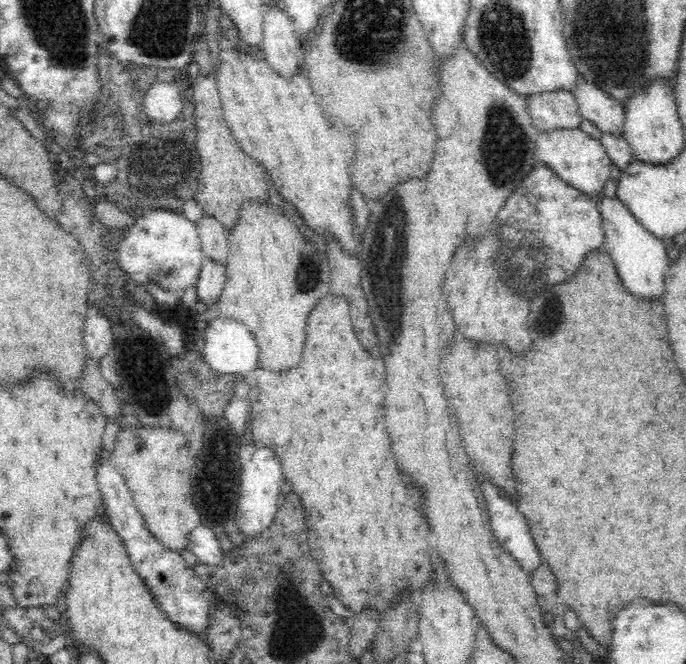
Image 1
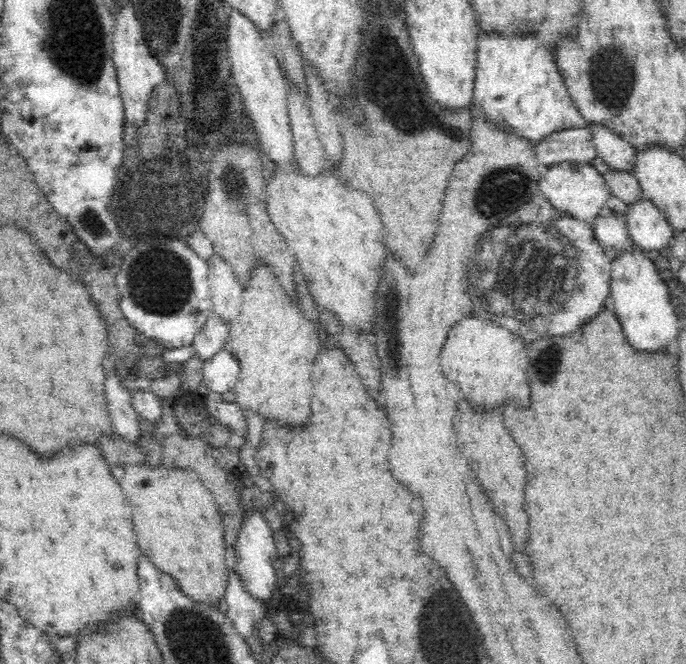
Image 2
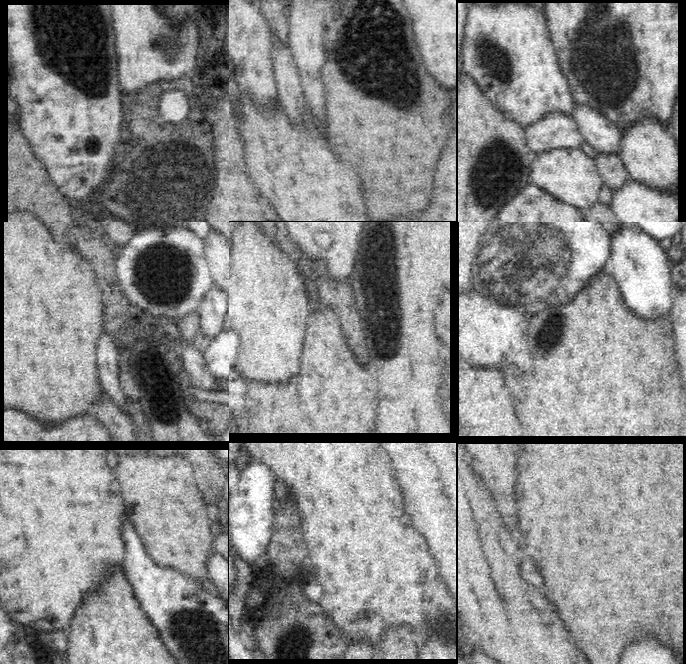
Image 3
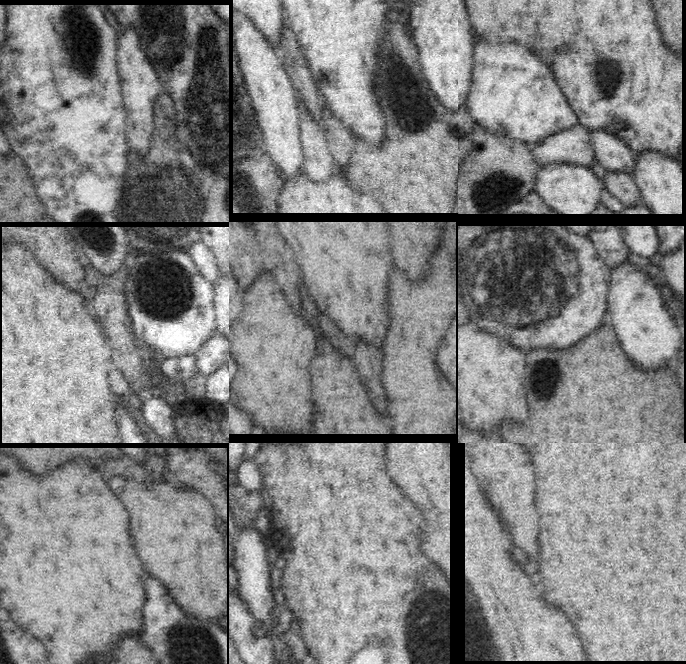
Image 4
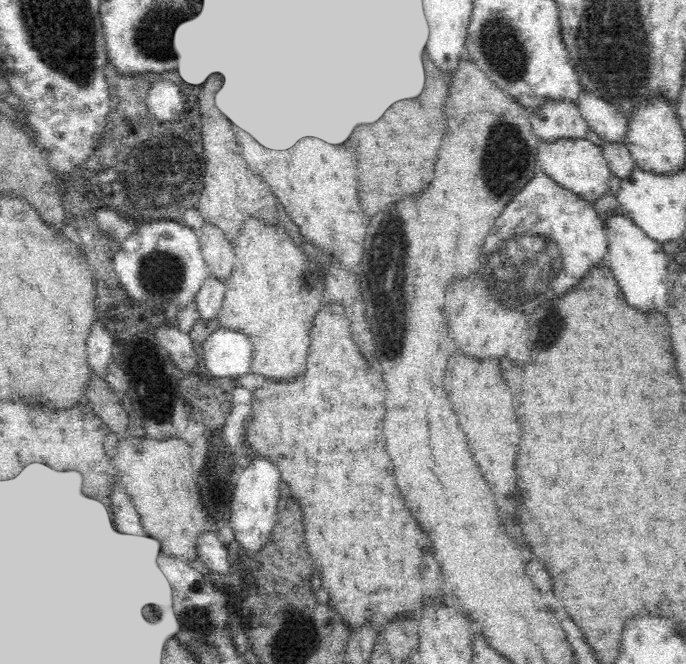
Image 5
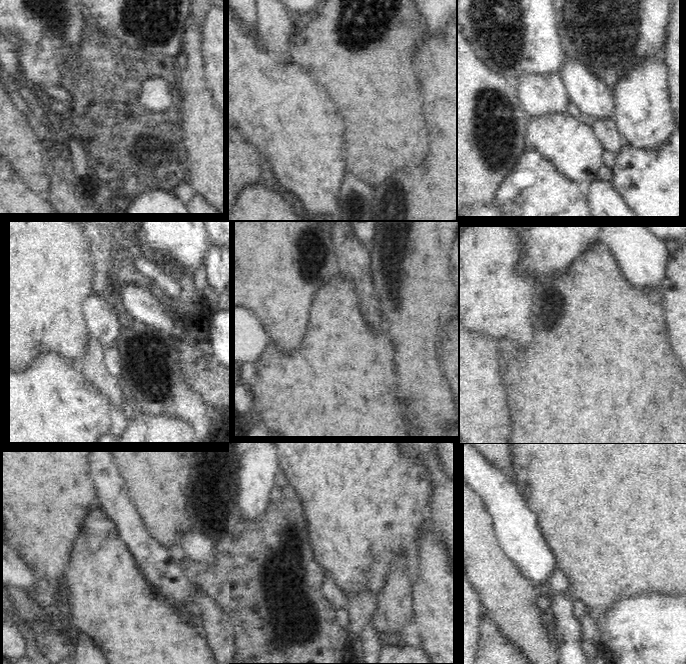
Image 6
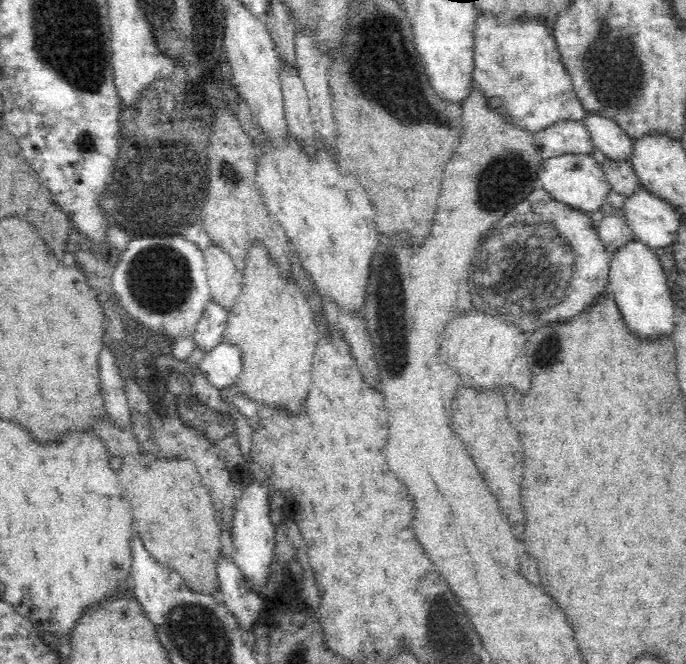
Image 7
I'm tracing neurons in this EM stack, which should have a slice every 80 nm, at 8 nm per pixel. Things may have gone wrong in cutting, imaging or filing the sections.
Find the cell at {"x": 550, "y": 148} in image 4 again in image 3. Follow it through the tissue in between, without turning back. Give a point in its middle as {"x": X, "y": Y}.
{"x": 556, "y": 129}

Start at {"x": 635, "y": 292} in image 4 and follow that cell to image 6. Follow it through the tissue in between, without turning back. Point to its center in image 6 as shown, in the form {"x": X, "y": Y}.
{"x": 644, "y": 256}

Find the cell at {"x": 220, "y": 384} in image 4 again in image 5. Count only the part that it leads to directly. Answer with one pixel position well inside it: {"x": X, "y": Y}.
{"x": 227, "y": 353}

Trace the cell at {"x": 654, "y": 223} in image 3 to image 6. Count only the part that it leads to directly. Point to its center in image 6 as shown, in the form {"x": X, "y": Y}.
{"x": 662, "y": 185}

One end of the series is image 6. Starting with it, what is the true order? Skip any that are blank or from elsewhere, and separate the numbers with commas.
6, 1, 5, 3, 7, 2, 4

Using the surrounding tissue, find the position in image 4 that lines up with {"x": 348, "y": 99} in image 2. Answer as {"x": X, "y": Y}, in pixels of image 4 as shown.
{"x": 352, "y": 90}

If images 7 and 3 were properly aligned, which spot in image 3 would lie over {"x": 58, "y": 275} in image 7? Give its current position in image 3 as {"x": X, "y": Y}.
{"x": 61, "y": 273}

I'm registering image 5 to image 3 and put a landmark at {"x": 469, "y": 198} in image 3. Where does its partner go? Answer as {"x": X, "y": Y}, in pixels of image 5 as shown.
{"x": 477, "y": 196}

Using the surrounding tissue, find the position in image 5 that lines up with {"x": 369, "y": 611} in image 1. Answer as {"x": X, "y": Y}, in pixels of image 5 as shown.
{"x": 369, "y": 611}

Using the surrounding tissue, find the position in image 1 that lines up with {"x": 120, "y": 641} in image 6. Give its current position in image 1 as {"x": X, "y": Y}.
{"x": 118, "y": 632}

